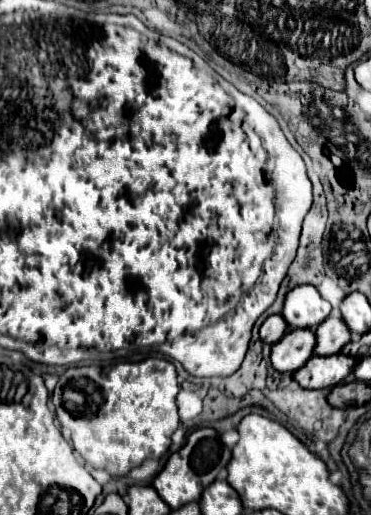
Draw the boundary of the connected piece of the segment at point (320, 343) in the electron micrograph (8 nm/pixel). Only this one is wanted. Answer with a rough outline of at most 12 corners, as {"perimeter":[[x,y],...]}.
{"perimeter":[[339,312],[315,328],[317,356],[333,356],[351,342]]}

